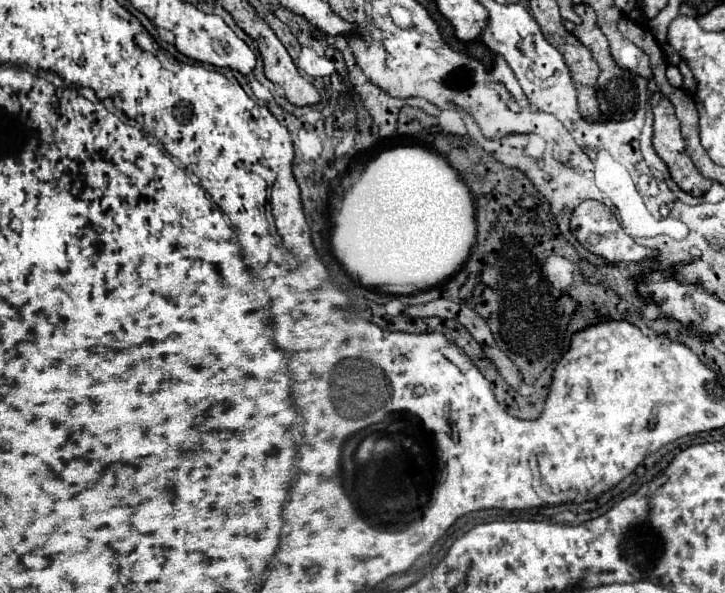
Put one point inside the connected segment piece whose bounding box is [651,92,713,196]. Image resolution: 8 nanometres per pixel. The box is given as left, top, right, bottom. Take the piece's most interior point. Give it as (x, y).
(667, 140)

